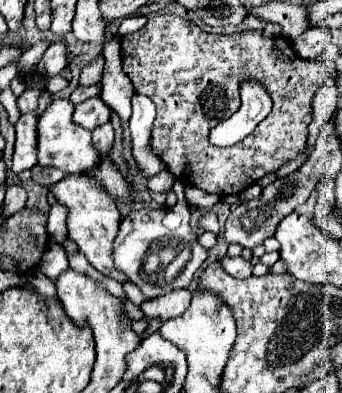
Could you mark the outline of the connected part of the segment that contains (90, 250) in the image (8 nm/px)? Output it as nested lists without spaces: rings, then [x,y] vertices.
[[[79,173],[65,175],[61,181],[49,185],[45,189],[57,199],[59,205],[67,207],[67,211],[69,211],[67,213],[69,239],[79,245],[79,251],[89,259],[89,263],[95,269],[99,269],[103,275],[113,277],[117,281],[125,281],[127,277],[119,269],[115,269],[115,265],[113,265],[111,245],[113,245],[113,239],[117,235],[121,215],[119,215],[115,203],[111,201],[111,197],[105,191],[101,191],[95,181],[91,181],[87,175],[79,175]]]

